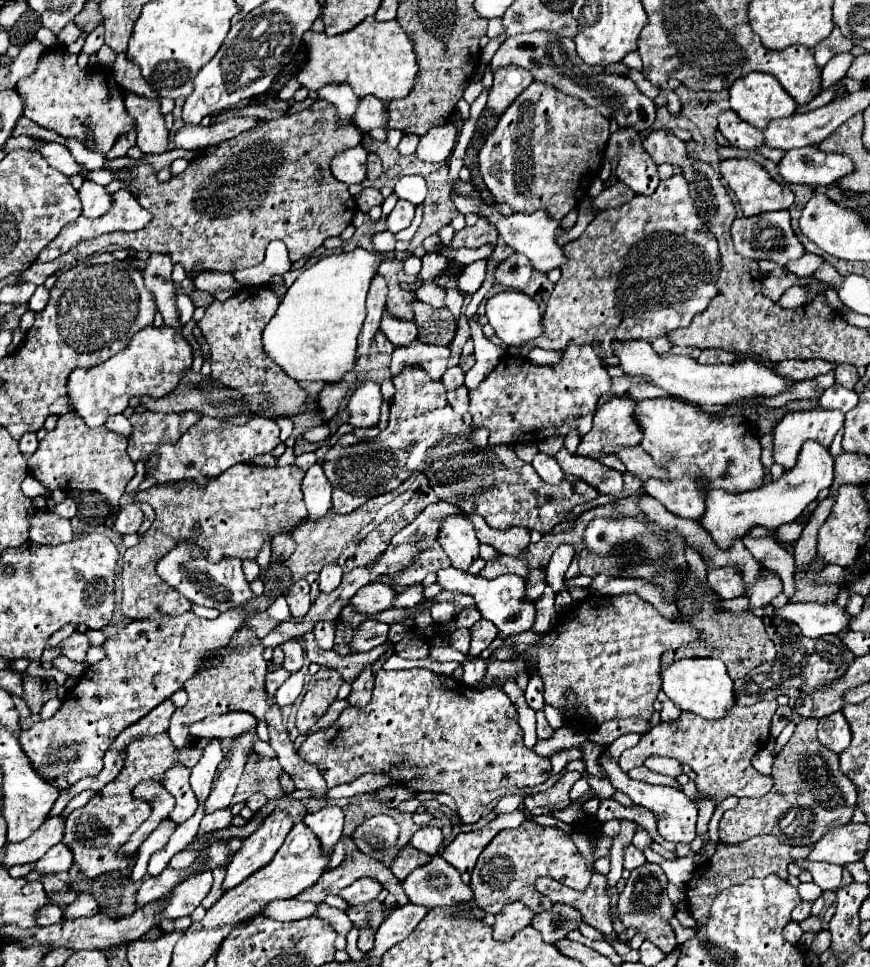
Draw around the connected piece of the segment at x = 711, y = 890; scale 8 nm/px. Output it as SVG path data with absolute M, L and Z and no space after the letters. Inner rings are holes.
M755 836L749 838L743 844L737 846L729 846L729 844L721 844L717 846L717 852L711 860L707 860L703 866L699 866L693 874L693 878L687 882L689 888L689 908L691 914L697 922L705 922L709 916L709 908L713 898L733 886L733 884L741 884L747 878L765 878L769 874L777 874L781 878L787 878L787 864L791 858L805 858L809 854L809 846L807 848L793 848L793 846L785 846L781 844L775 836Z

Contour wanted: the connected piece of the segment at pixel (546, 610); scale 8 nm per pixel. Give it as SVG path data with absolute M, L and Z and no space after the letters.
M545 584L545 592L543 596L535 602L535 606L539 608L539 614L535 616L535 624L533 624L533 630L537 634L545 634L553 628L553 624L557 622L557 612L555 612L555 606L553 606L553 600L555 600L555 592L551 590L549 584Z

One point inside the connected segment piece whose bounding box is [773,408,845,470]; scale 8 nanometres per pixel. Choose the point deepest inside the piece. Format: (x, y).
(795, 429)

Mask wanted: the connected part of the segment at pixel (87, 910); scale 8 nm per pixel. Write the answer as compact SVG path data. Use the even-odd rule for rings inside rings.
M81 892L79 898L69 904L69 908L65 910L65 918L73 920L73 918L81 918L81 916L95 916L97 914L97 902L89 892Z

